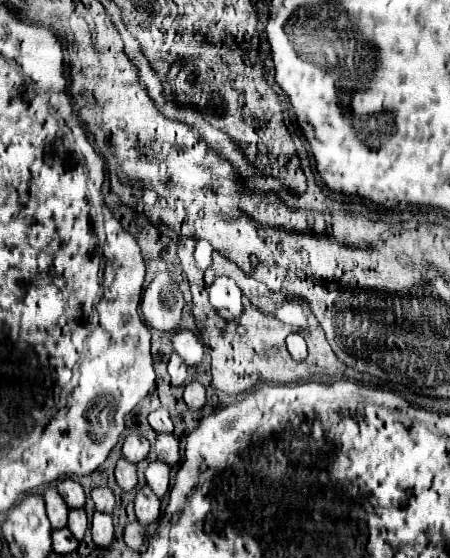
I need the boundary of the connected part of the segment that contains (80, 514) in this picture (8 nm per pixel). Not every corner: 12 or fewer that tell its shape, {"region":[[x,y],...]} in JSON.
{"region":[[70,509],[68,529],[82,539],[88,527],[84,509]]}

